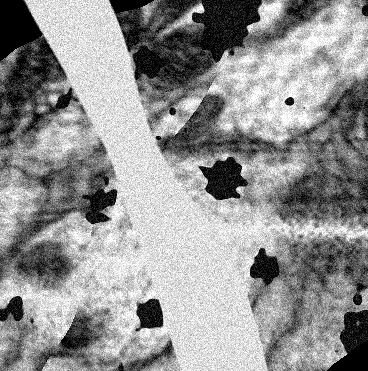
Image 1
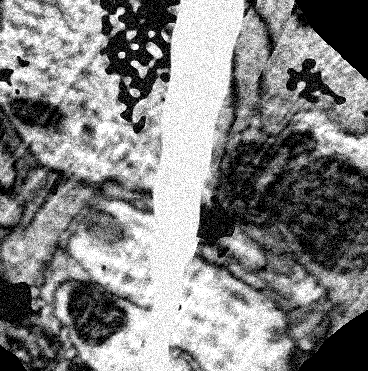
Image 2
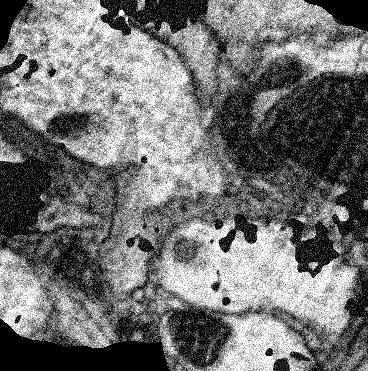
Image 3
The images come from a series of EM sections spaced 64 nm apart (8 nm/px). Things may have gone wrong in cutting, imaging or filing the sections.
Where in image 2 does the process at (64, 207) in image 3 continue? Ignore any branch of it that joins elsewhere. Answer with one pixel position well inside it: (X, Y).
(2, 207)

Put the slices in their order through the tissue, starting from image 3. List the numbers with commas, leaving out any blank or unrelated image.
3, 2, 1

